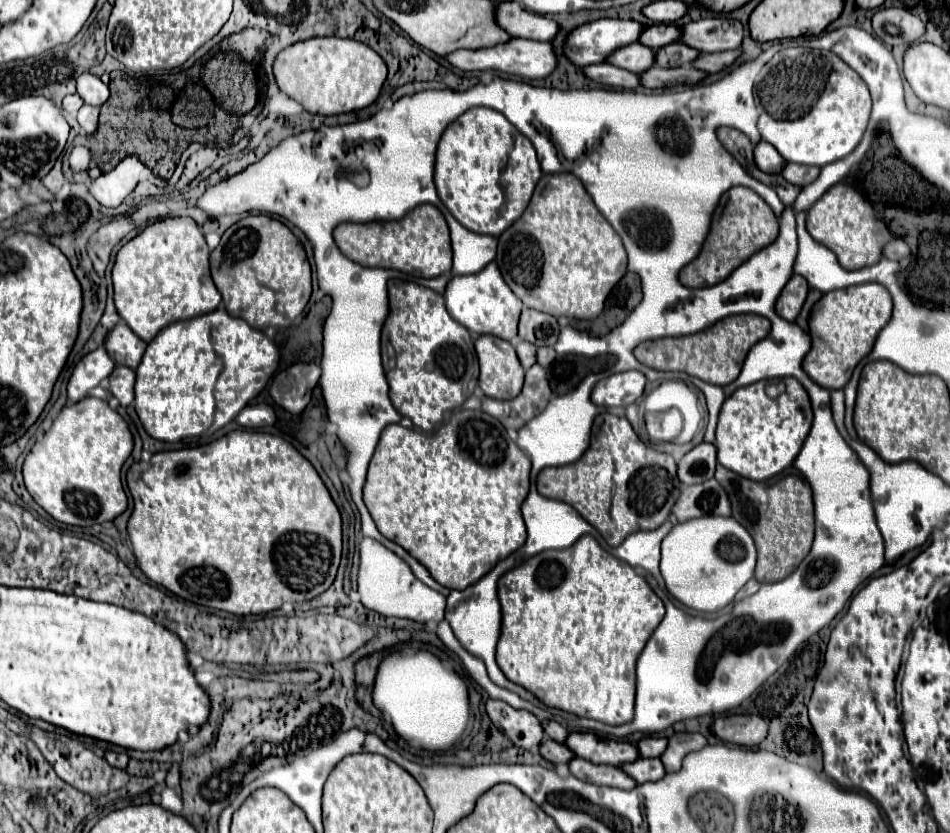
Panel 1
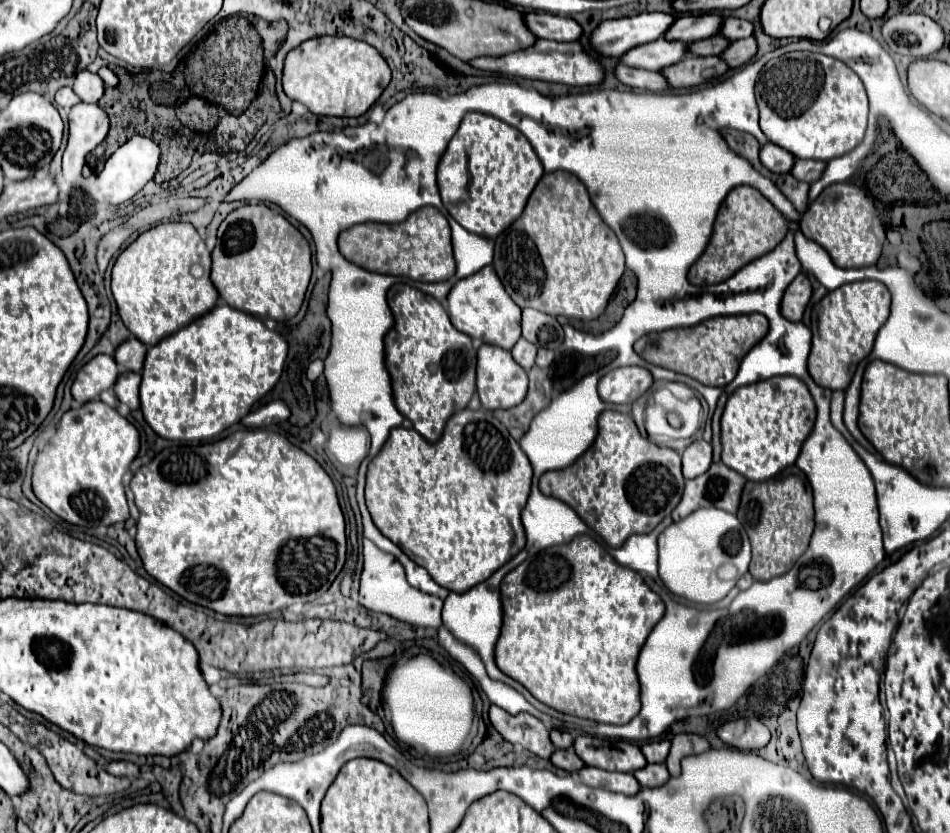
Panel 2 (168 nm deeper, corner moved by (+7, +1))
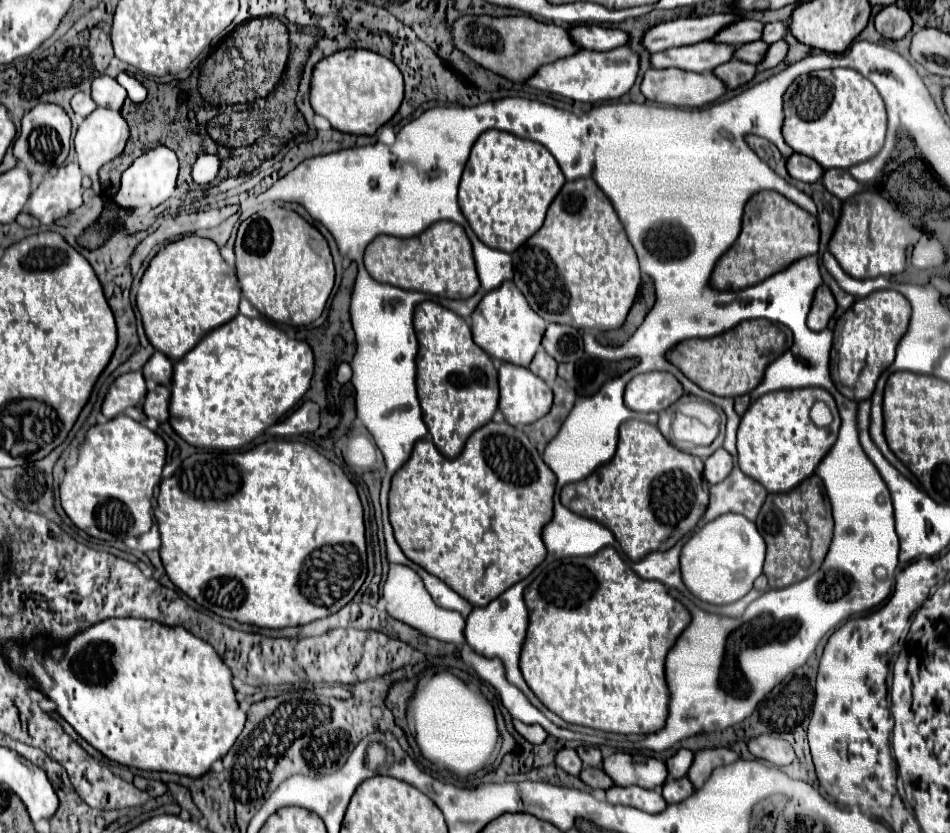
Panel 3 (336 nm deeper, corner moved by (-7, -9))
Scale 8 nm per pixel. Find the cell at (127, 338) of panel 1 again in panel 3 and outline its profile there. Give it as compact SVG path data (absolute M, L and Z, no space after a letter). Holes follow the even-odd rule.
M156 352L144 366L144 378L154 382L154 384L162 384L162 386L170 386L172 384L172 374L174 374L174 362L164 356L162 352Z

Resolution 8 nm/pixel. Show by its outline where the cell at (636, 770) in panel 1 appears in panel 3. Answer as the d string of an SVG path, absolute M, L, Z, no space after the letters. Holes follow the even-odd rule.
M680 778L680 780L668 780L662 786L662 794L666 798L668 804L678 804L682 800L686 800L688 796L694 794L694 786L688 778Z

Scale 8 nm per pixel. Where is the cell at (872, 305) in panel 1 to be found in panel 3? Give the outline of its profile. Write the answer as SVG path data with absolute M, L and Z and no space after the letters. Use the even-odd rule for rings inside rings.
M878 290L860 298L844 314L838 348L838 390L852 400L868 400L880 374L894 362L896 346L908 330L910 302L896 290Z

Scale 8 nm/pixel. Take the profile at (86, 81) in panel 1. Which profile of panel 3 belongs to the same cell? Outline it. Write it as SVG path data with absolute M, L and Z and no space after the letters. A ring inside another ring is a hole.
M98 76L92 82L92 98L98 106L120 110L126 100L126 90L110 76Z

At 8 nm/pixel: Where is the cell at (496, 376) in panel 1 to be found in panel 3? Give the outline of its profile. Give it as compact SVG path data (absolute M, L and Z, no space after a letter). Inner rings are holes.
M504 362L500 366L500 410L512 426L526 426L548 414L552 390L528 368Z

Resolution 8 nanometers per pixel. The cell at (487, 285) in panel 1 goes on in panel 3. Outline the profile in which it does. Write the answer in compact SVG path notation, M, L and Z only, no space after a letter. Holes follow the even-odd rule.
M512 282L504 284L504 288L496 288L496 292L488 292L474 310L472 318L476 344L490 356L504 362L512 362L516 366L528 366L532 362L546 328L544 320L536 316L536 312L532 312L528 302L524 300L524 294Z

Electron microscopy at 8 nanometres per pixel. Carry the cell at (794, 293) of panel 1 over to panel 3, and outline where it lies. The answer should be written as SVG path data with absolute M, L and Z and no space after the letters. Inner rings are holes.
M822 284L818 290L816 290L816 298L814 298L814 304L812 304L812 310L808 314L808 328L810 330L824 330L832 318L832 314L836 312L836 300L830 292L830 288L826 284Z

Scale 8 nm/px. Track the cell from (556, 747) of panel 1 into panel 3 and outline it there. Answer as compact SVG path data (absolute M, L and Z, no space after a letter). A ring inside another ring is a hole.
M584 768L584 770L582 770L582 774L580 774L580 778L582 778L588 786L592 786L592 788L608 790L608 788L612 788L612 786L614 786L612 778L608 778L608 776L606 776L606 772L604 772L602 768Z

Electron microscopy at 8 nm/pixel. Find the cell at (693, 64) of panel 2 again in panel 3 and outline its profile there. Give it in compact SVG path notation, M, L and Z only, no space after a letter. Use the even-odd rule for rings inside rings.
M730 60L728 64L722 64L720 68L716 68L714 74L724 80L728 90L734 90L734 88L738 88L742 84L748 84L754 78L756 66L754 64L746 64L742 60Z

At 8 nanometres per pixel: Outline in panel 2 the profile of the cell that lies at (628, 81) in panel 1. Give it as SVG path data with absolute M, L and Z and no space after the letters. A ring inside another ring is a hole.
M616 64L614 76L630 88L642 88L642 90L652 90L652 92L668 88L668 84L660 76L660 72L650 72L650 70L642 70L642 68L630 68L624 64Z

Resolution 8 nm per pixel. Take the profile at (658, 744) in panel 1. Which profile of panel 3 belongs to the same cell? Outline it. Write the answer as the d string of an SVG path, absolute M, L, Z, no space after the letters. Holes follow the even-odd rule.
M678 750L668 762L666 762L666 768L668 768L668 774L670 778L684 778L692 766L692 758L694 758L694 752L690 750Z

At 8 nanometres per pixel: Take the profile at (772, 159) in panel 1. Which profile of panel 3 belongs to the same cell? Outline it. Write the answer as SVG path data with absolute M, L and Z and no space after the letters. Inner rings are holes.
M792 154L788 158L786 168L788 168L792 178L802 180L802 182L810 182L810 184L818 182L822 178L822 174L824 174L824 168L816 160L812 160L812 158L804 156L804 154Z

